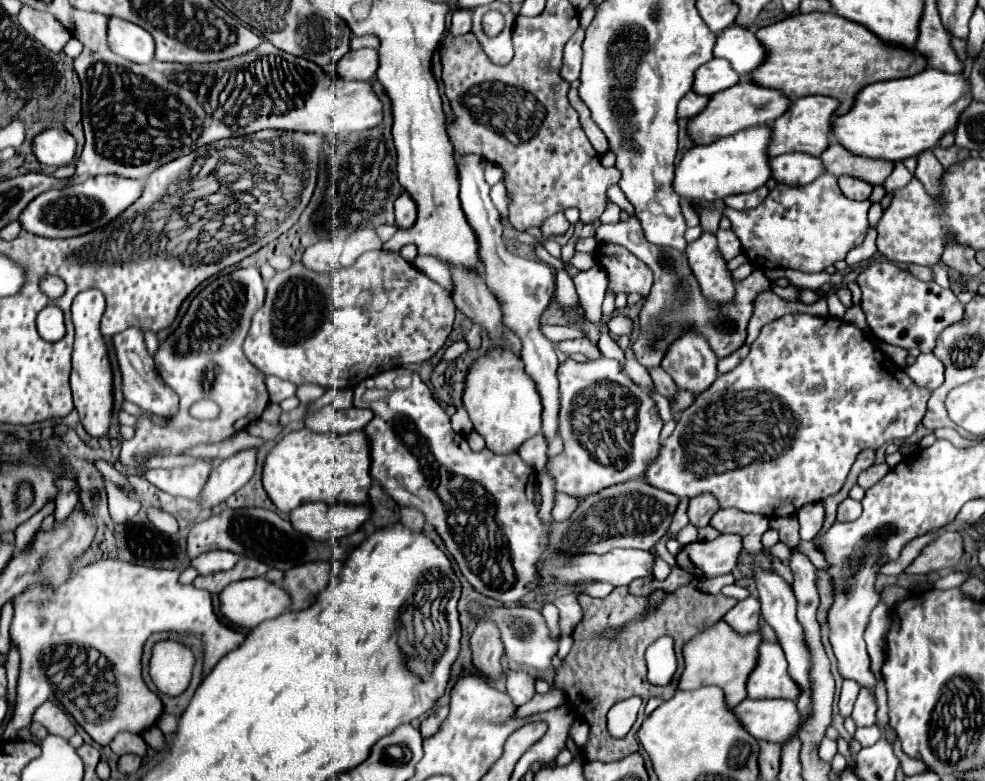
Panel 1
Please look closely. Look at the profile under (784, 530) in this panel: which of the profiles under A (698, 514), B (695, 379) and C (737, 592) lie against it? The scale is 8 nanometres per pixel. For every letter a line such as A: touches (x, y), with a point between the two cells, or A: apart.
A: apart
B: apart
C: apart

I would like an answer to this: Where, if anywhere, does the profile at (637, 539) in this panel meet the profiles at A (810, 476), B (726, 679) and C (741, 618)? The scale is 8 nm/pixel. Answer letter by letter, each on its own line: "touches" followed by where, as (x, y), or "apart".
A: touches (659, 488)
B: apart
C: apart

